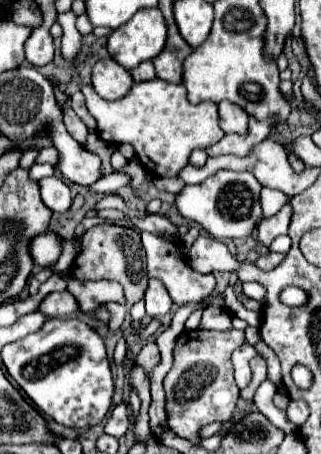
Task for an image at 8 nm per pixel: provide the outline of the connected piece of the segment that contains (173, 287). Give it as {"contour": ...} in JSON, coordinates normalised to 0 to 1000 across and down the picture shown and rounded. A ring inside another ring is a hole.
{"contour":[[[442,511],[442,537],[449,537],[449,551],[455,551],[455,568],[461,568],[461,608],[467,612],[498,612],[511,621],[517,639],[530,643],[530,656],[548,670],[629,665],[636,656],[648,656],[667,643],[667,630],[673,630],[667,608],[604,599],[573,577],[573,564],[555,555],[555,533],[511,533],[505,524],[492,524],[474,511]]]}

